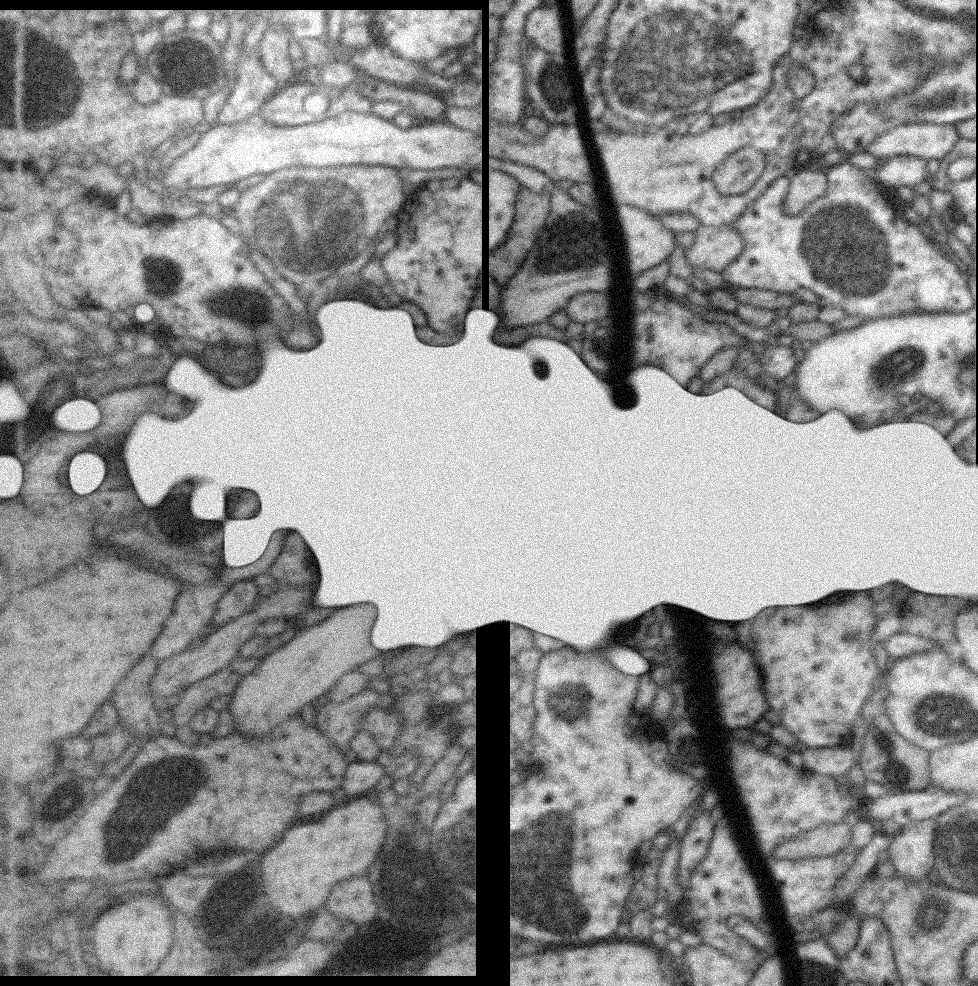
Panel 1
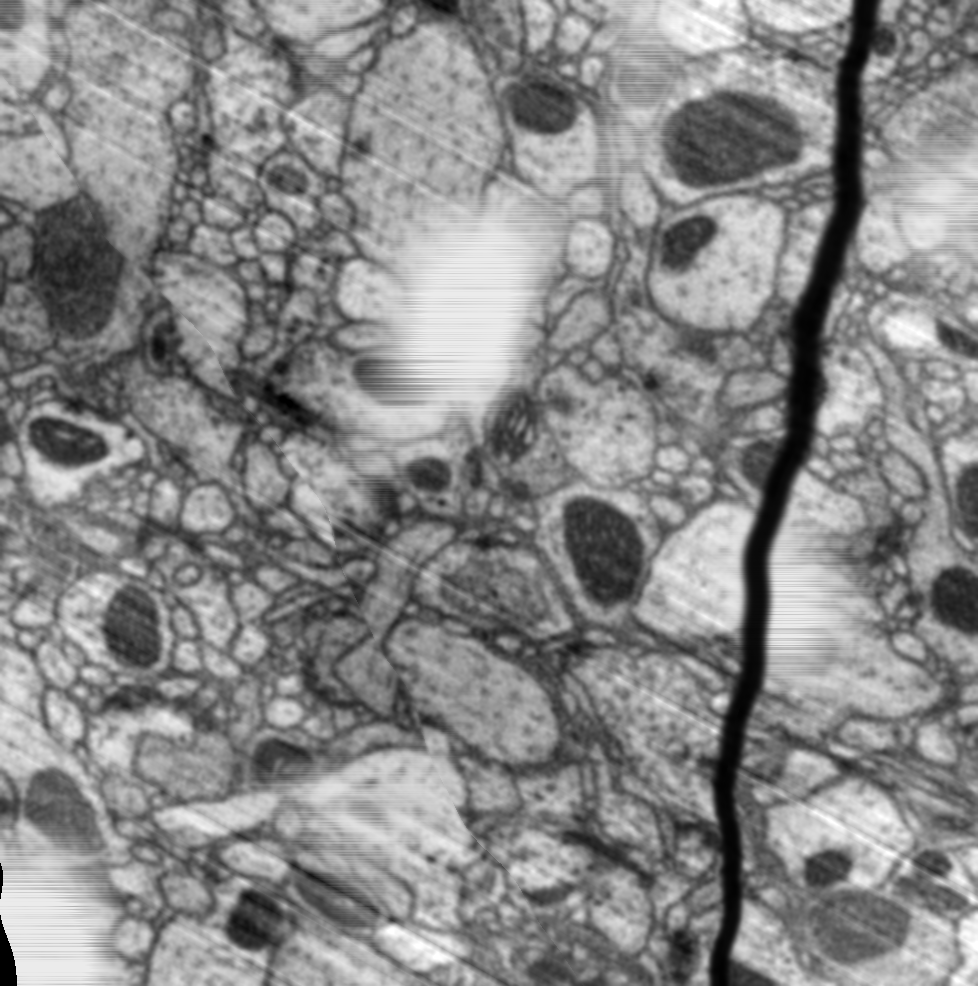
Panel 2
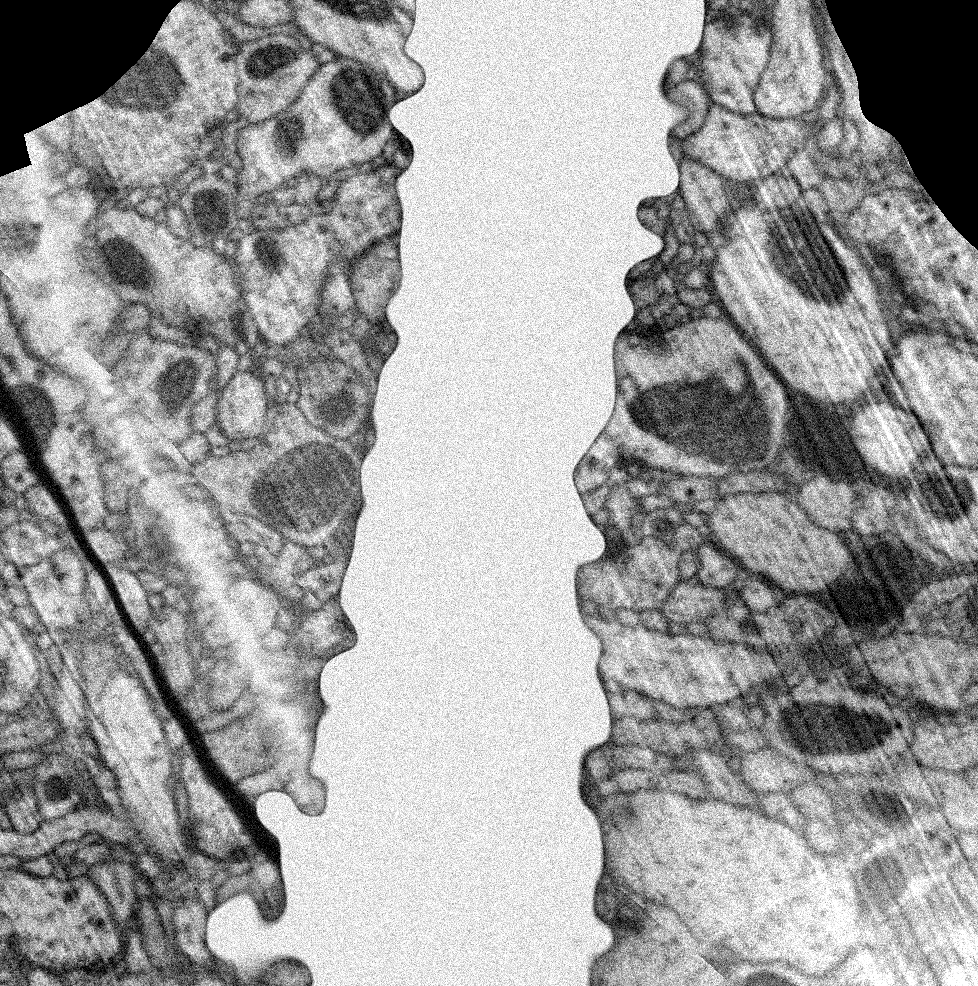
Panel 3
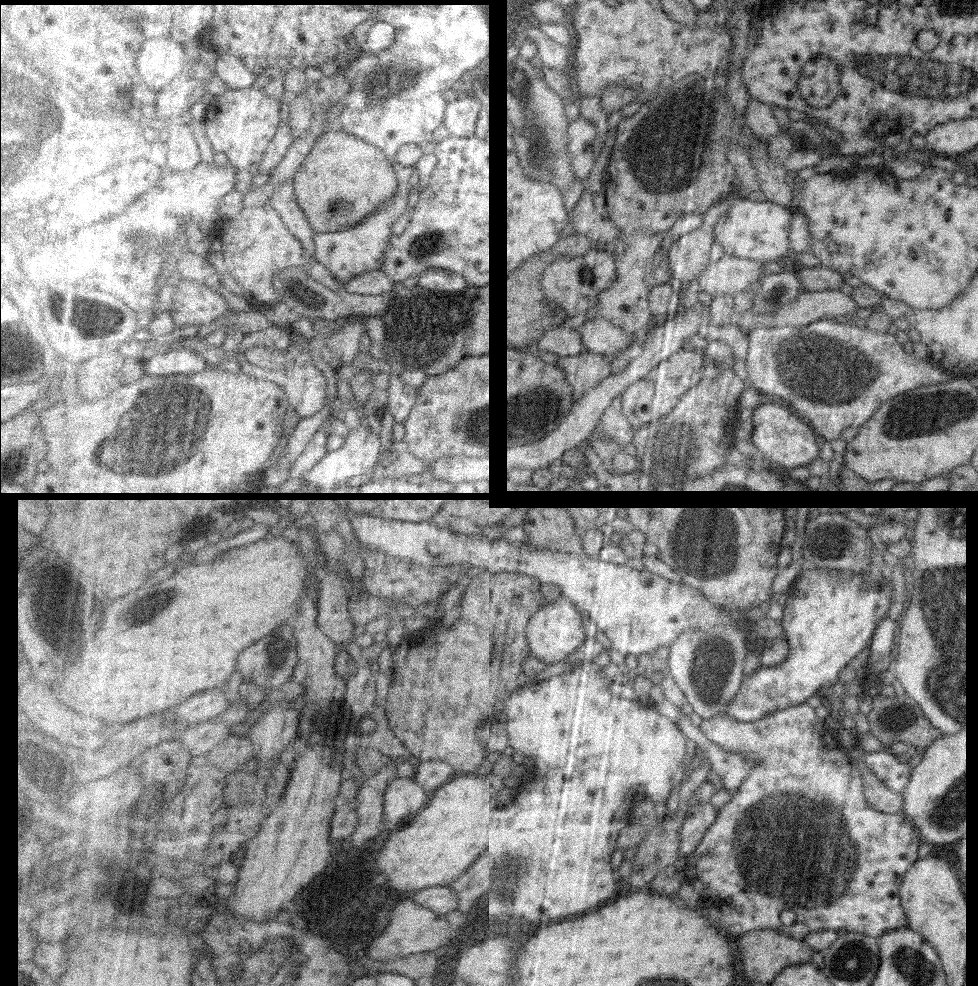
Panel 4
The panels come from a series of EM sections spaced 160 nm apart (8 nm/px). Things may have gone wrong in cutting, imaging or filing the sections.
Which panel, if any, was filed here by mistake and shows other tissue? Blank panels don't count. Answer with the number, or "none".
2

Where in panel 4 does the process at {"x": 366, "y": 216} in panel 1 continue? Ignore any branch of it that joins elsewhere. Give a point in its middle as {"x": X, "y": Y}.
{"x": 345, "y": 179}

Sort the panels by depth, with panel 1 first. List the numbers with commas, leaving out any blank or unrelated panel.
1, 3, 4

